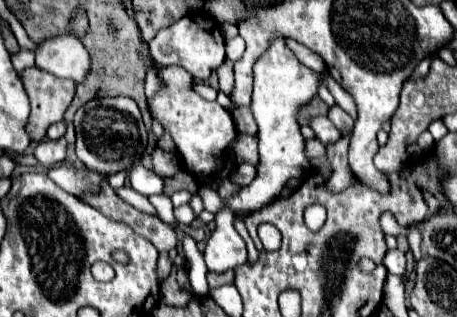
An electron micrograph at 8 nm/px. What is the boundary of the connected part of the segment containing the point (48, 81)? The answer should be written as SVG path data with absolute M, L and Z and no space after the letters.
M37 65L23 69L21 79L31 101L29 123L25 127L33 141L41 141L49 125L63 121L63 113L75 95L75 81L59 79Z

